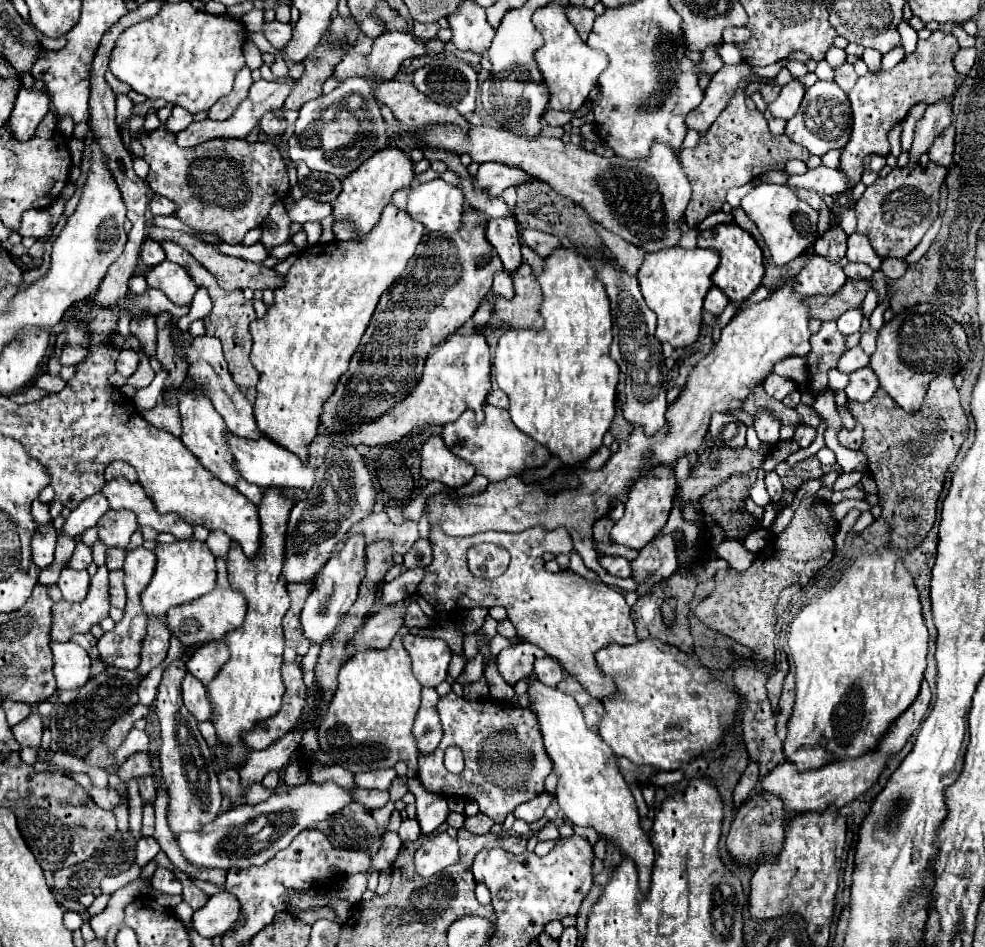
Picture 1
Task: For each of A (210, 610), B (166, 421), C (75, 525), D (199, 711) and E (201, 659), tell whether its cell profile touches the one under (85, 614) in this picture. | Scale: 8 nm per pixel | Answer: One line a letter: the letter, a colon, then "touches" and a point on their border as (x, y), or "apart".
A: apart
B: apart
C: apart
D: apart
E: apart

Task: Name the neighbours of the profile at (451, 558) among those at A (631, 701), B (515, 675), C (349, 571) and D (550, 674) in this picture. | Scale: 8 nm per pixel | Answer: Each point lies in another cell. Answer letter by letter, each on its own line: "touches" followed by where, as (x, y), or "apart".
A: touches (608, 674)
B: touches (536, 645)
C: apart
D: touches (559, 663)

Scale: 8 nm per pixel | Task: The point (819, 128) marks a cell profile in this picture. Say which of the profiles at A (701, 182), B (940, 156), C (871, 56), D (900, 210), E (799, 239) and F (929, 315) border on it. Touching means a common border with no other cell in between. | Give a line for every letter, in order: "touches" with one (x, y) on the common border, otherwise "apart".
A: touches (796, 143)
B: apart
C: apart
D: apart
E: apart
F: apart

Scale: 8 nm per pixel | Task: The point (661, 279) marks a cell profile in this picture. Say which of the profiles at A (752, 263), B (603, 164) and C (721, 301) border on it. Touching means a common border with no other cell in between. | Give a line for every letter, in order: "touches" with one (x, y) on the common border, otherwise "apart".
A: touches (717, 263)
B: touches (663, 249)
C: touches (705, 296)

